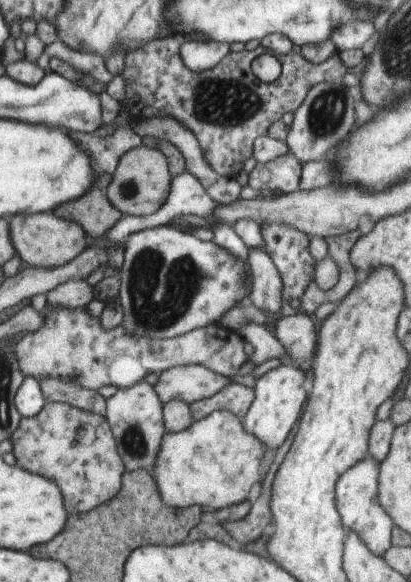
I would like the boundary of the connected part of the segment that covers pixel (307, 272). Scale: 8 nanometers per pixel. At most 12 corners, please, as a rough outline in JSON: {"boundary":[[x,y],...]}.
{"boundary":[[266,224],[265,252],[285,301],[300,298],[316,262],[304,232]]}

